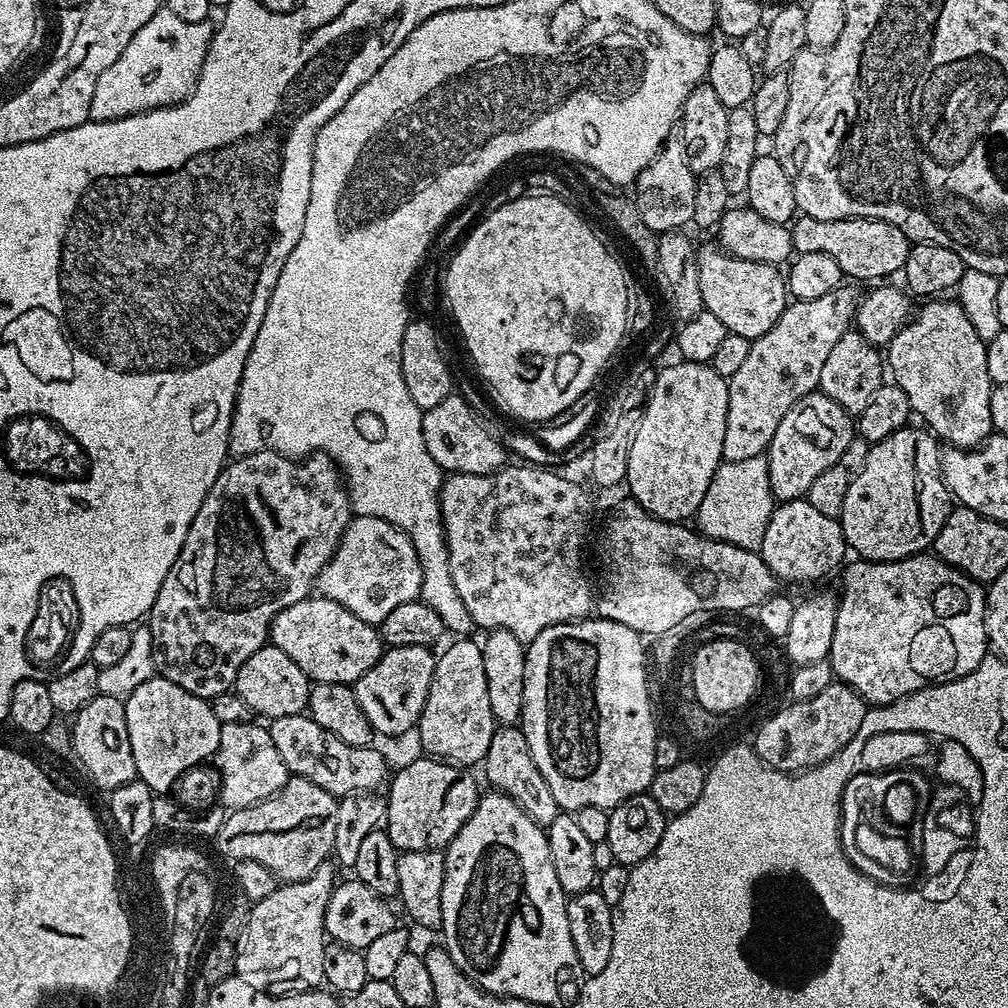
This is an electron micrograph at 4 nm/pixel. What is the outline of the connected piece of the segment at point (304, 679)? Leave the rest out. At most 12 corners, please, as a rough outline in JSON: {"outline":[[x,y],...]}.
{"outline":[[269,642],[234,691],[271,722],[307,709],[308,675]]}

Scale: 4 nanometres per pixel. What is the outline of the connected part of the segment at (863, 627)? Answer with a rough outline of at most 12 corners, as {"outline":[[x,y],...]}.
{"outline":[[935,554],[849,563],[833,677],[869,706],[989,655],[985,585]]}

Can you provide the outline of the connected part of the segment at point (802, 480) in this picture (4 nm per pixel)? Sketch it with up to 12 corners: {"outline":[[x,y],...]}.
{"outline":[[819,390],[768,443],[777,501],[807,497],[842,458],[854,416]]}

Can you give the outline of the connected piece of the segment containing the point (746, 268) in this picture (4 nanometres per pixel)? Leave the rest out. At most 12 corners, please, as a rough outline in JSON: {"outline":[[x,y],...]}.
{"outline":[[696,252],[704,307],[757,340],[790,303],[775,264]]}

